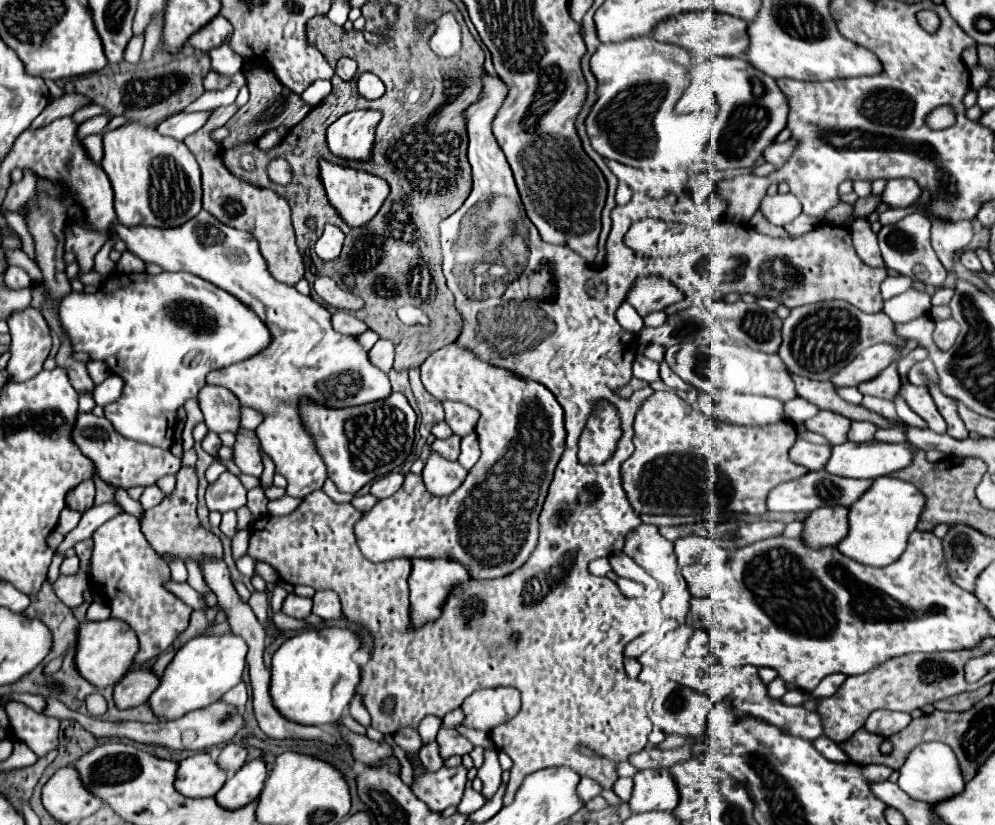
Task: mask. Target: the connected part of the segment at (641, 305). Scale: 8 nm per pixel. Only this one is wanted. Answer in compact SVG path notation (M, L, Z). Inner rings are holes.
M650 276L646 280L640 278L628 294L628 302L638 310L642 318L652 312L660 312L682 298L684 296L682 292L678 292L676 286L658 276Z

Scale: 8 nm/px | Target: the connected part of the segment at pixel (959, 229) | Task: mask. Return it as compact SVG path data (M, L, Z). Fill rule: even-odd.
M944 220L932 222L932 248L948 272L952 272L954 258L964 252L970 240L972 240L970 222L958 222L958 224L948 224Z

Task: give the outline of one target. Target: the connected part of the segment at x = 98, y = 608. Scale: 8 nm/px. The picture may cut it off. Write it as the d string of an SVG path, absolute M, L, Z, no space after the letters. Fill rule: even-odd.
M92 602L86 614L86 620L108 620L110 618L110 608L106 604Z

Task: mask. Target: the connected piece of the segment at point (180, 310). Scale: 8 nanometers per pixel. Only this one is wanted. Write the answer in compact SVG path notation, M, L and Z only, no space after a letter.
M112 272L102 290L94 294L66 294L54 308L62 332L70 338L72 350L86 352L92 360L106 362L110 372L124 380L122 396L104 408L104 416L124 438L158 448L172 446L176 412L186 400L198 394L210 370L252 358L270 344L266 324L250 308L214 284L202 282L186 272L162 272L158 276L126 276Z

